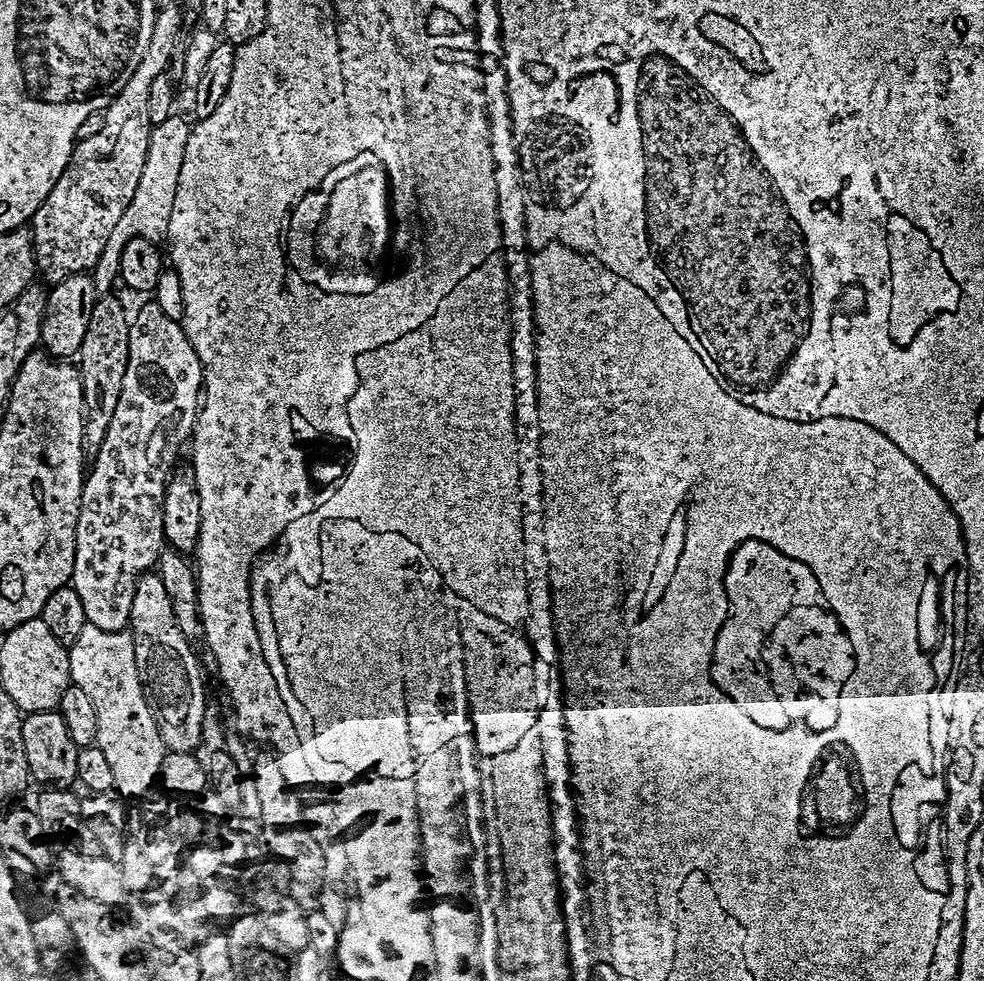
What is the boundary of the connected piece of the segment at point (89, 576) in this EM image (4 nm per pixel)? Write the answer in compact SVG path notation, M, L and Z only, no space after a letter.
M144 302L130 320L128 329L128 361L126 362L126 378L122 378L122 394L118 398L118 406L114 410L114 418L108 427L108 433L96 455L96 465L91 465L84 482L84 495L80 497L80 517L76 523L76 553L74 554L74 570L70 587L82 598L82 606L86 606L86 618L91 627L107 632L123 632L129 627L132 619L132 603L136 594L136 583L141 576L149 575L160 563L160 553L165 551L164 516L154 512L156 508L164 508L164 494L161 488L150 488L148 472L150 462L146 460L148 442L152 436L154 420L152 414L156 406L164 404L188 404L194 406L199 413L204 391L204 367L200 365L194 346L188 341L181 321L171 320L158 309L160 318L150 318L150 302Z

